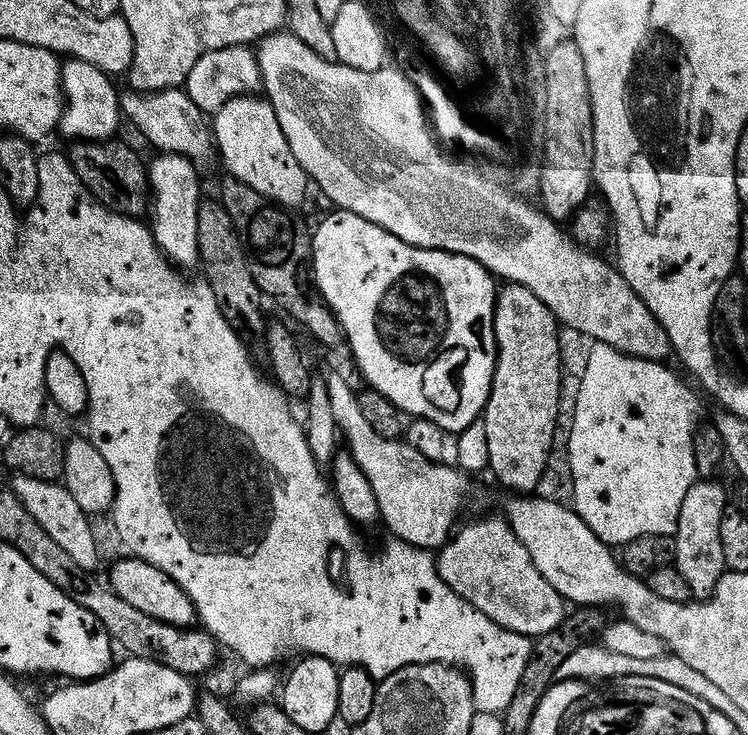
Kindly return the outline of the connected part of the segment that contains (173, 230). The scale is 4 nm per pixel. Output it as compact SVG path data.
M158 154L154 160L147 165L148 186L150 189L150 227L152 236L156 239L156 245L160 251L168 257L173 265L181 269L195 265L199 261L198 254L198 206L202 199L200 193L200 180L196 177L197 165L184 156L174 156L171 154Z

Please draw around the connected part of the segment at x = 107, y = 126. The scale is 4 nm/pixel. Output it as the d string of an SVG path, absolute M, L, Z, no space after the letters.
M70 58L61 65L61 89L64 93L65 107L60 116L58 130L68 140L111 139L122 122L119 91L116 92L113 80L107 73L92 63Z

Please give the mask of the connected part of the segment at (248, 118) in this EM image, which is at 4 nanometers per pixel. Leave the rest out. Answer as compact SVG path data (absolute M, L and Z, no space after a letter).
M256 94L238 95L217 109L214 119L210 124L214 148L228 167L227 175L254 186L254 190L279 204L298 206L302 202L309 178L298 166L298 158L294 158L268 99Z

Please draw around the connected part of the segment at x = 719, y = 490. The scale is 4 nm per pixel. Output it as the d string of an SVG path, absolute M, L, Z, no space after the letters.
M700 478L690 486L686 498L682 498L682 510L679 511L674 543L676 555L674 567L686 578L692 596L707 598L716 591L718 578L725 572L722 558L722 514L726 511L724 488L716 478Z

